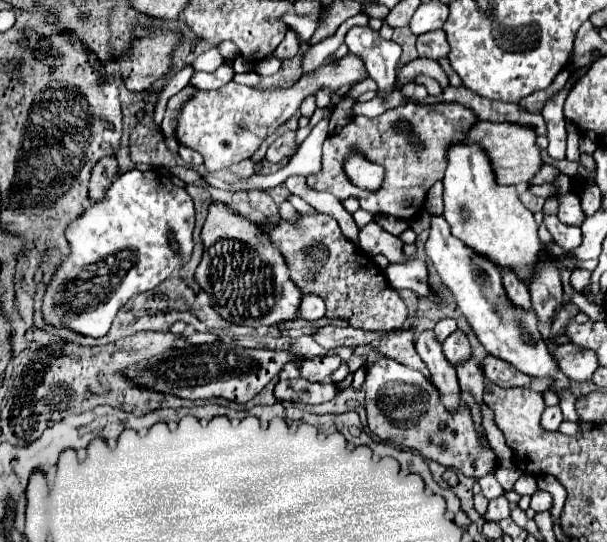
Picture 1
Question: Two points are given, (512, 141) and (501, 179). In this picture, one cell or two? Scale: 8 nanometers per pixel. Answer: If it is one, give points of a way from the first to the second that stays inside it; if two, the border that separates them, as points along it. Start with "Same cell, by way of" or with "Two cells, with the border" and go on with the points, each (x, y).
Same cell, by way of (498, 169)

